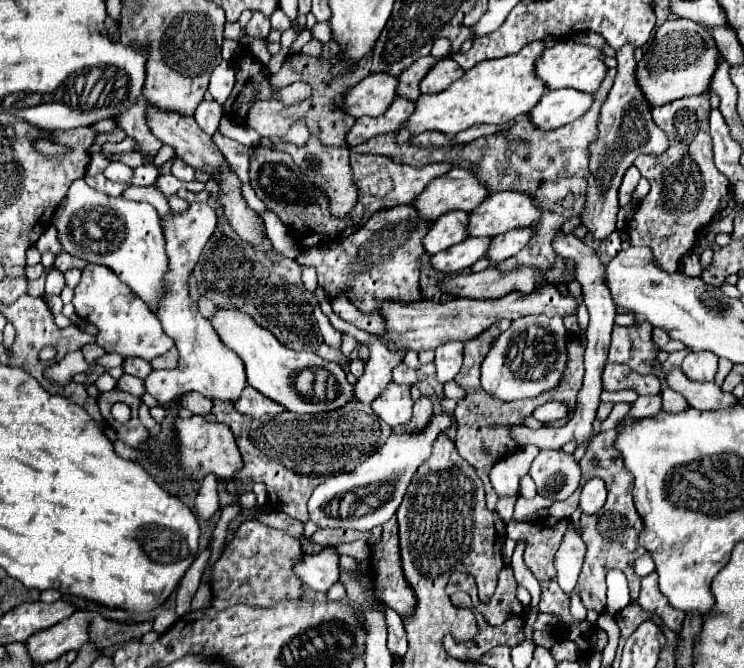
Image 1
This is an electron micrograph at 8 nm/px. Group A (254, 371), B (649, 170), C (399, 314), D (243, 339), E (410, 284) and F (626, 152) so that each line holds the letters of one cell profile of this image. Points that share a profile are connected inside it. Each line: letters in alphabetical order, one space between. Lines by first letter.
A D
B
C
E
F

